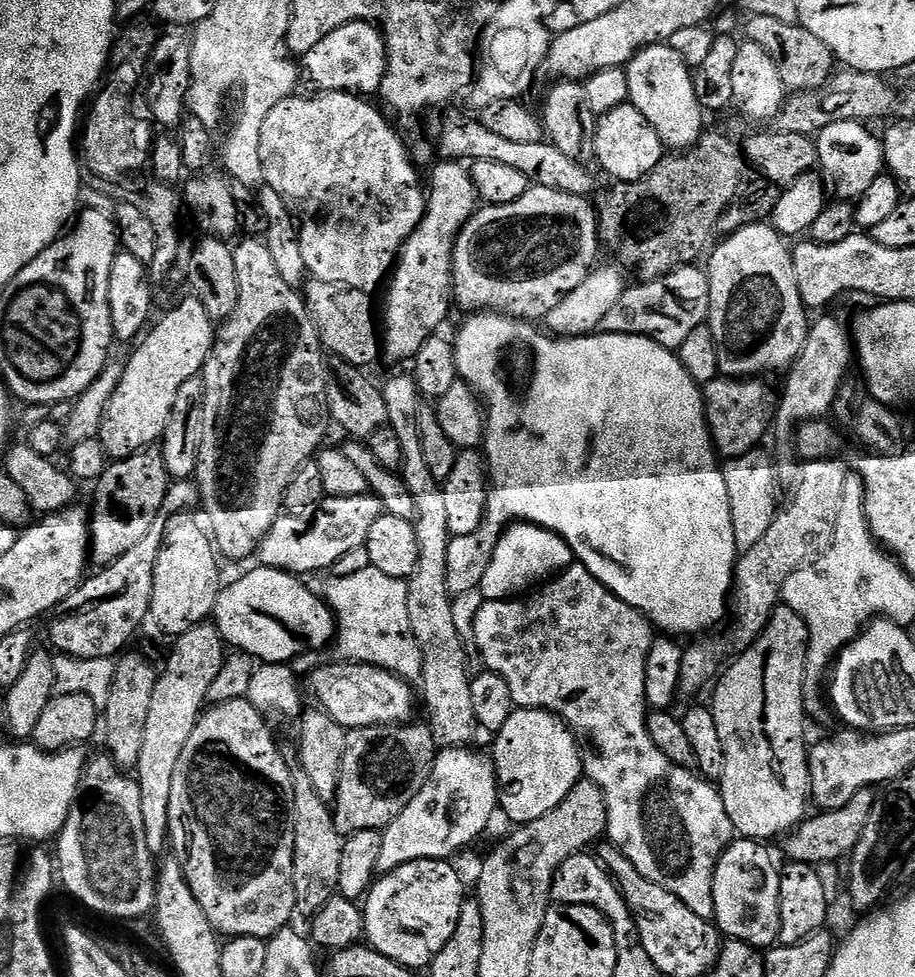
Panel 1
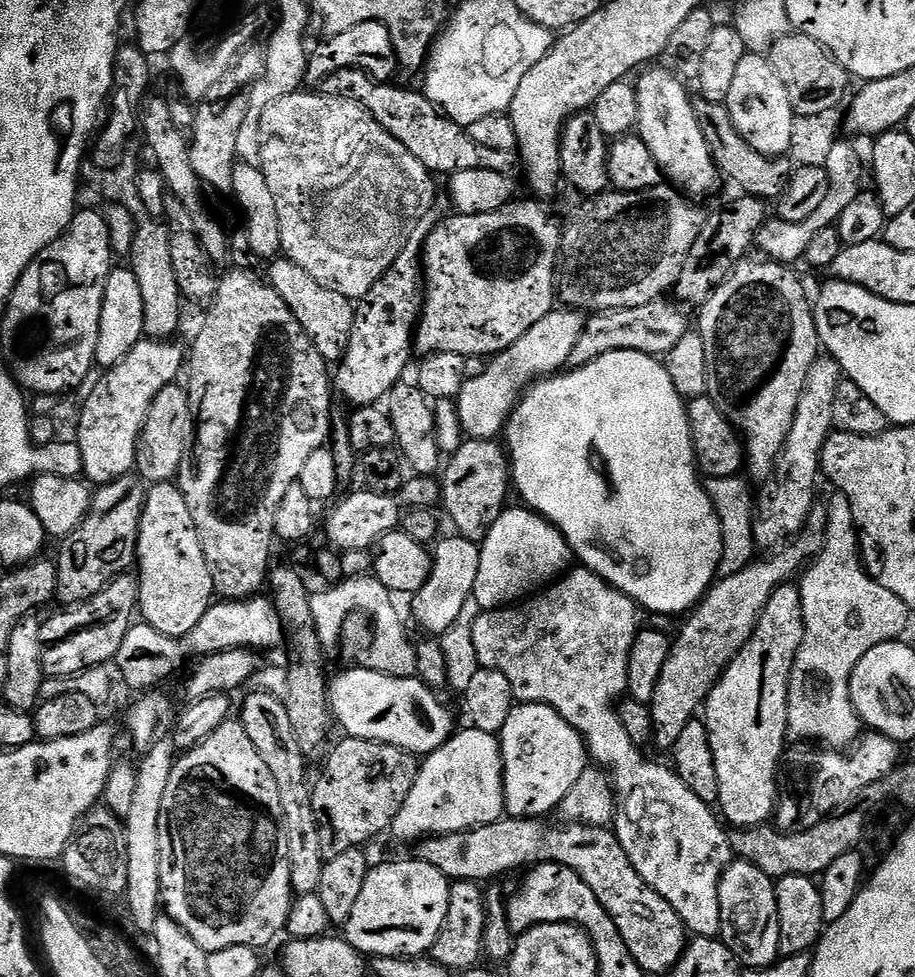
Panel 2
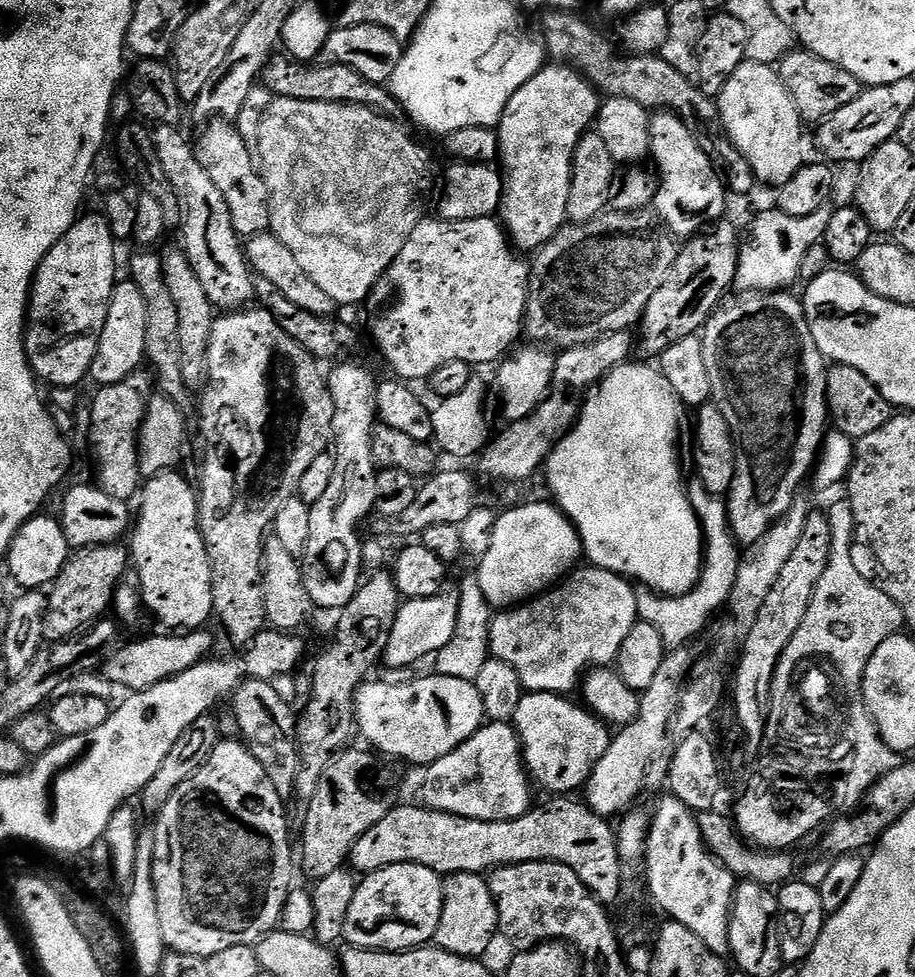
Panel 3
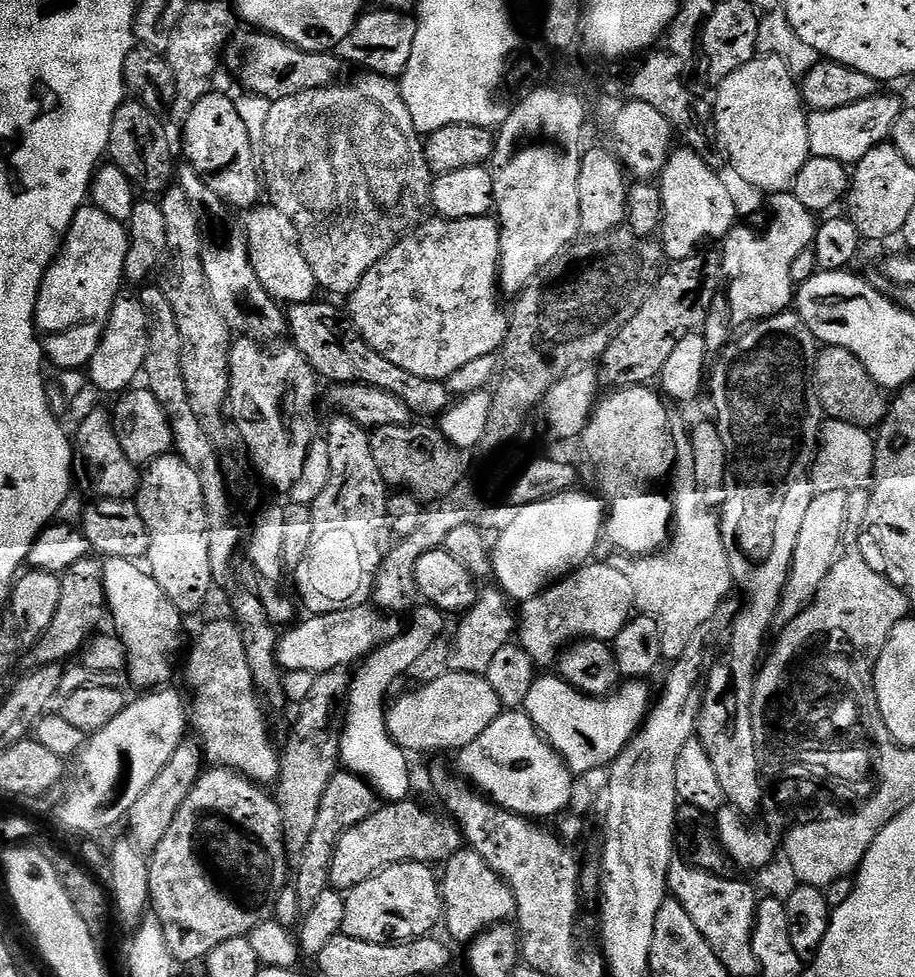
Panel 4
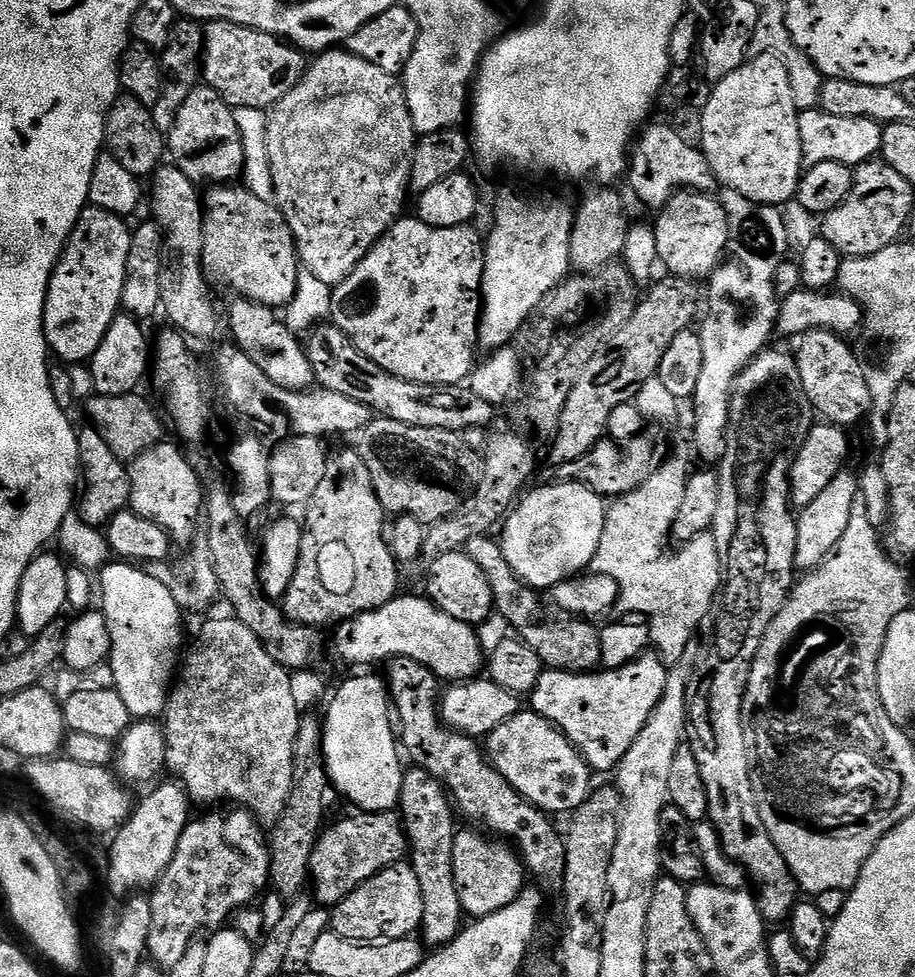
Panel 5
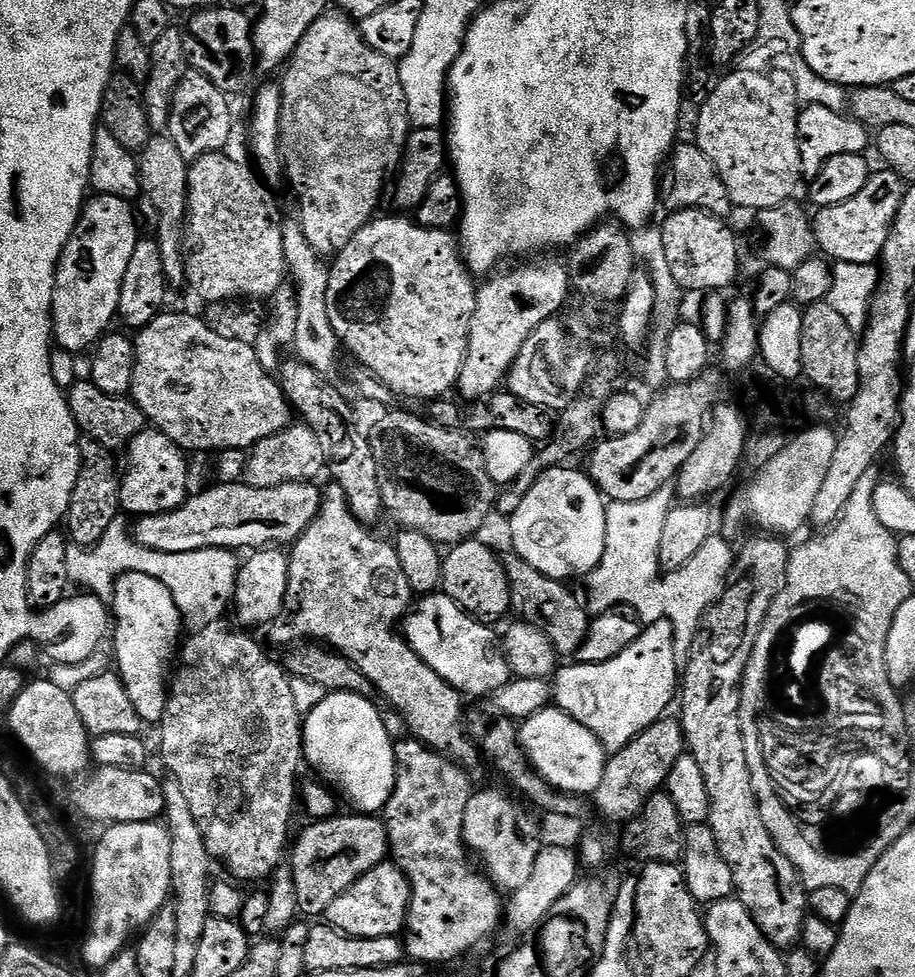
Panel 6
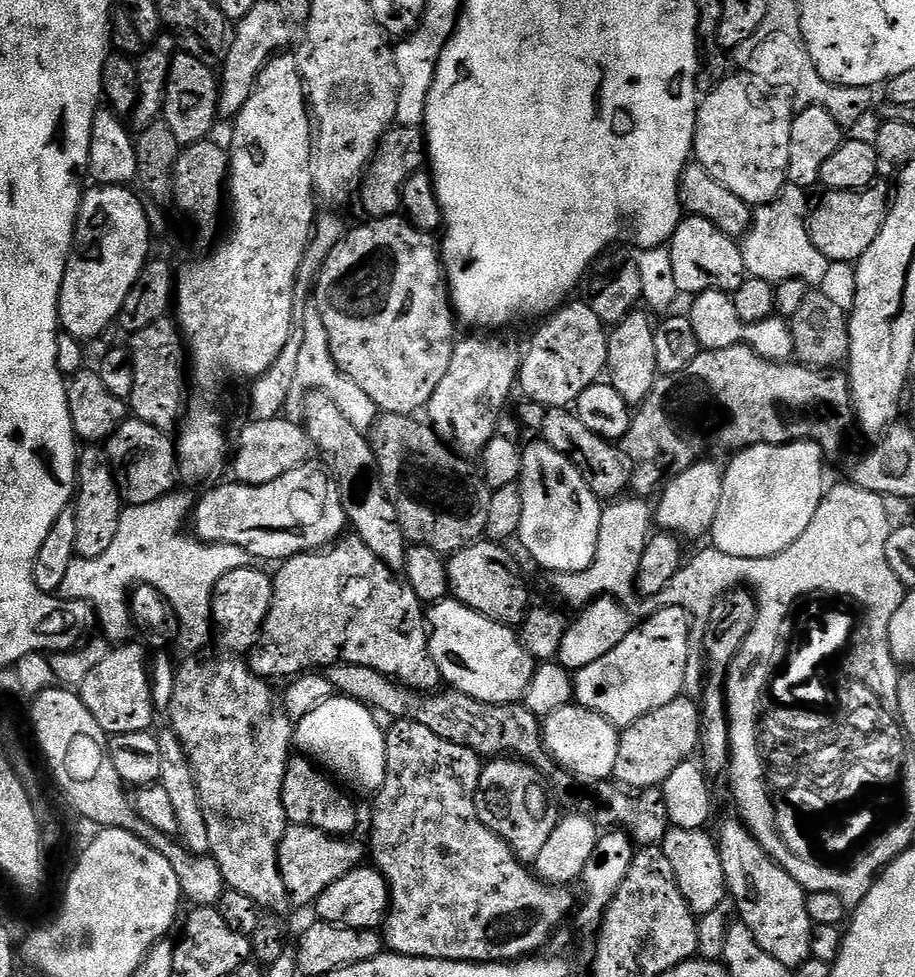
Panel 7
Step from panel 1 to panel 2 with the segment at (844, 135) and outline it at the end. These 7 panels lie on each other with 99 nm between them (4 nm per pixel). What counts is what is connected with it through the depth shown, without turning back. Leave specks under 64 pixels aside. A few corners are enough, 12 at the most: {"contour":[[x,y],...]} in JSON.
{"contour":[[844,138],[823,169],[826,198],[806,222],[769,219],[757,249],[785,266],[837,223],[861,192],[860,156]]}

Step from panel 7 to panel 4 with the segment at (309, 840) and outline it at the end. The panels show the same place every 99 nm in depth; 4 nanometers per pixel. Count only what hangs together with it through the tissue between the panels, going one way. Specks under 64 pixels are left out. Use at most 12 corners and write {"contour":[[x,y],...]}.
{"contour":[[409,798],[346,829],[328,866],[347,890],[395,864],[440,866],[460,829]]}

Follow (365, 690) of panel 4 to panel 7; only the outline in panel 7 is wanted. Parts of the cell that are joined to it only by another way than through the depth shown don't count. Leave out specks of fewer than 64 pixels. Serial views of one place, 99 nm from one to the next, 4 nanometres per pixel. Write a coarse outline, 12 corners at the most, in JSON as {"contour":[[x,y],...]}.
{"contour":[[333,695],[295,721],[295,751],[353,793],[386,776],[386,732]]}

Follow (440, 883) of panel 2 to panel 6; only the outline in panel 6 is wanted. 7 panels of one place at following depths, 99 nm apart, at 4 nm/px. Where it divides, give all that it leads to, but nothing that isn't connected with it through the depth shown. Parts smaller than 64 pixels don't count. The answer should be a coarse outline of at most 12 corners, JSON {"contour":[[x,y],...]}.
{"contour":[[374,866],[323,919],[354,940],[399,937],[410,882]]}

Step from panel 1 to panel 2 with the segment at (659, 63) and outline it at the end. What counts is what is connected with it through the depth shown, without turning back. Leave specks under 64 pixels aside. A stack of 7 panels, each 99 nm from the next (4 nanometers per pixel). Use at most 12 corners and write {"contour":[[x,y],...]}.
{"contour":[[674,73],[634,80],[638,134],[685,197],[718,173]]}

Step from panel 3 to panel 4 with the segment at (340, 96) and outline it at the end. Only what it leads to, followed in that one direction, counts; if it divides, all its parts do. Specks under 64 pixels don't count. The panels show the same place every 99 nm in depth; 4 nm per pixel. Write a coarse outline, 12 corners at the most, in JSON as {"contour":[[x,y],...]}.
{"contour":[[252,30],[240,84],[265,101],[333,87],[335,51],[306,53]]}

